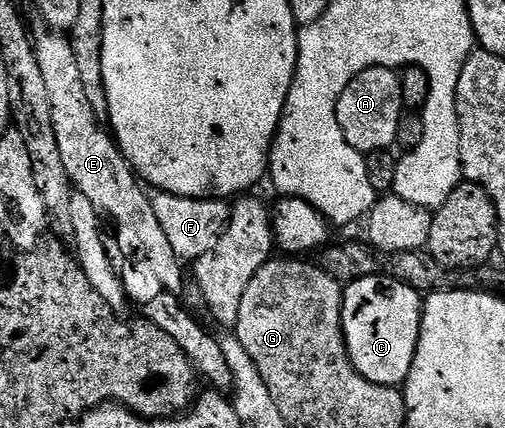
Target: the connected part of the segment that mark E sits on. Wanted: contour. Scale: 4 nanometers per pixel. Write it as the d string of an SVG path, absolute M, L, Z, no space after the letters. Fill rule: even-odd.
M44 24L34 25L31 30L35 56L39 60L39 69L47 87L47 97L51 104L51 125L55 127L55 141L59 144L59 156L63 160L63 168L67 168L67 176L73 184L74 191L91 200L97 209L98 215L113 221L117 229L117 246L121 249L123 257L129 261L129 266L149 286L155 286L158 291L181 292L187 282L187 274L183 269L181 259L171 252L171 244L159 225L155 216L152 197L141 191L142 183L139 181L134 169L121 153L112 133L102 123L97 121L95 112L91 112L91 104L83 92L83 84L79 77L79 67L75 64L75 52L71 52L71 44L64 33L51 30Z

